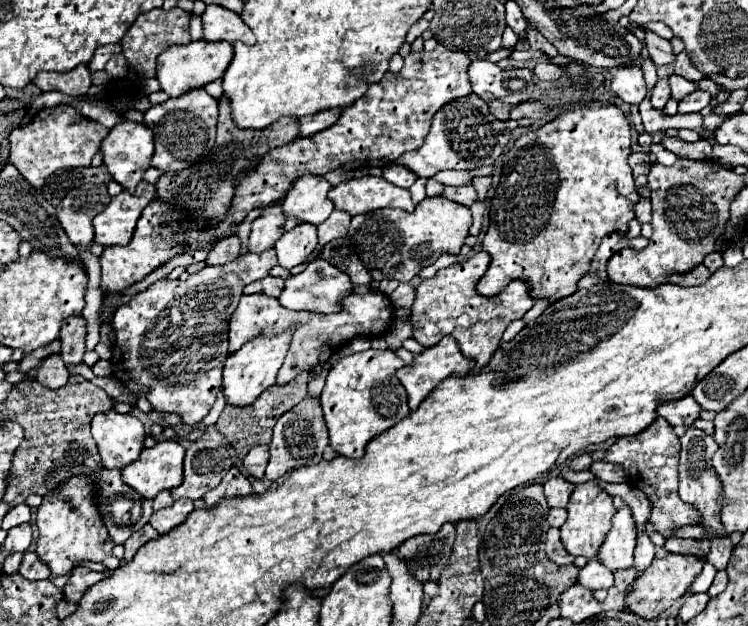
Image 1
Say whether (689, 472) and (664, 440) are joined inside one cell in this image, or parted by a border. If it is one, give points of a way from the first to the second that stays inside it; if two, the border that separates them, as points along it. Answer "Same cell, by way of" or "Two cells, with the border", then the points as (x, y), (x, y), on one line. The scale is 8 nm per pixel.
Two cells, with the border (679, 438), (681, 442), (679, 467), (677, 467), (679, 495), (686, 504), (694, 505), (700, 511), (701, 520), (699, 524)

